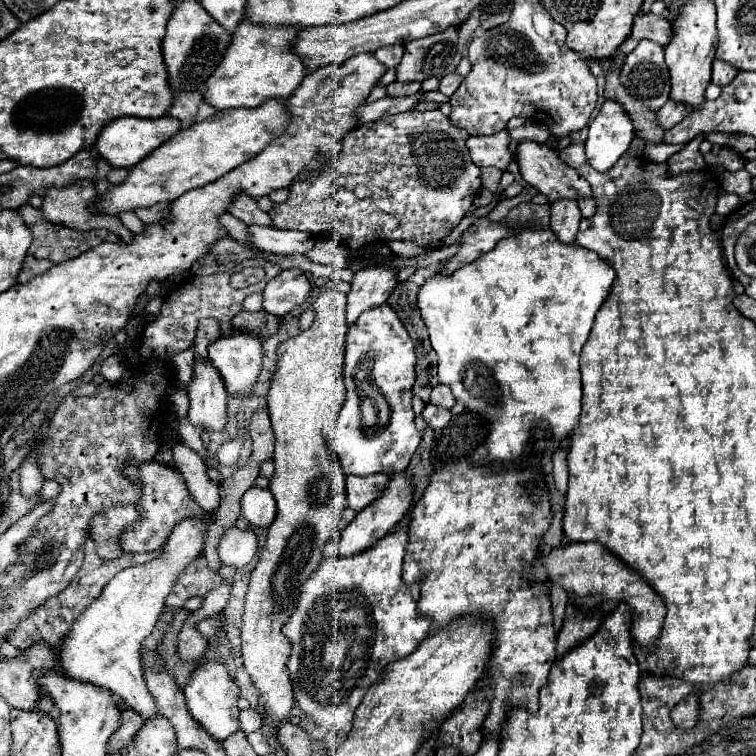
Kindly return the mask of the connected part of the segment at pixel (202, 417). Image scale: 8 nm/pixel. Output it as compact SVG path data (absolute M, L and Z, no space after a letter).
M194 360L194 376L188 384L190 412L188 420L196 426L222 430L228 422L226 416L226 398L220 372L208 360Z

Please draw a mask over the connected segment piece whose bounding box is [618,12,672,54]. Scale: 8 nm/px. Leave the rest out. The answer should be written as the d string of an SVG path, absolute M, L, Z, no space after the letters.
M638 14L634 20L634 28L630 32L630 36L620 44L618 52L622 54L630 54L640 40L654 40L662 46L666 46L672 38L672 26L666 20L666 16L654 16L654 14Z

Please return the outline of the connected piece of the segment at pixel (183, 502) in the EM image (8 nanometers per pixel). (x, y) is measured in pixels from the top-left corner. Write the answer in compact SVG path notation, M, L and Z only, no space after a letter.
M152 460L152 462L130 462L130 464L126 464L126 470L122 470L122 474L130 482L134 482L142 488L142 498L136 504L140 518L136 522L132 522L122 532L122 536L118 538L124 552L142 554L142 552L160 550L166 546L166 540L178 522L186 520L186 518L202 518L204 510L190 496L184 478L178 474L178 468L164 466L156 460Z

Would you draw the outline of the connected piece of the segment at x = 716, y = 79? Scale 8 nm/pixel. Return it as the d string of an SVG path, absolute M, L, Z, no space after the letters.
M714 60L714 66L712 66L712 84L718 84L718 86L726 86L730 84L734 78L736 78L738 70L722 60Z

